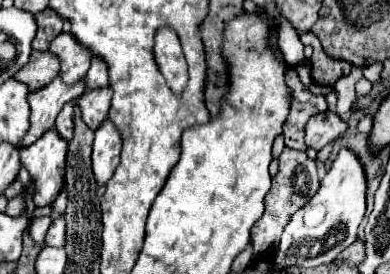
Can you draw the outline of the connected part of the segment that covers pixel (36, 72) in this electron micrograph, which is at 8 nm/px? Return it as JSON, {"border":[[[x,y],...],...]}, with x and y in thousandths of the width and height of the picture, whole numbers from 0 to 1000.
{"border":[[[82,190],[72,234],[46,255],[41,285],[72,307],[77,336],[113,321],[149,277],[149,212],[133,190]]]}

